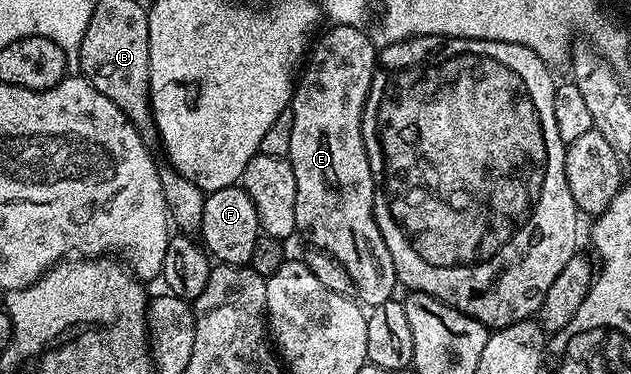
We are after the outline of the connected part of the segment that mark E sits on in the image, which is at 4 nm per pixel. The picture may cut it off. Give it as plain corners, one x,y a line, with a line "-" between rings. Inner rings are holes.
339,23
330,28
325,36
322,34
312,44
291,100
293,124
287,158
291,169
295,169
295,221
297,231
305,234
316,250
331,253
331,257
351,273
356,298
361,298
366,308
372,309
394,298
396,291
393,290
399,287
391,253
387,253
383,233
379,233
379,225
373,216
373,174
361,136
361,118
377,71
379,51
376,46
373,48
361,27

